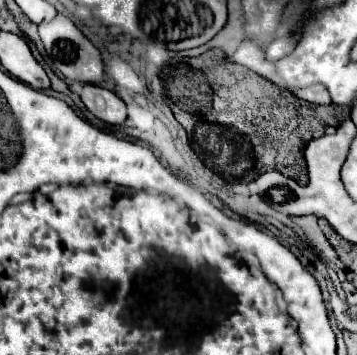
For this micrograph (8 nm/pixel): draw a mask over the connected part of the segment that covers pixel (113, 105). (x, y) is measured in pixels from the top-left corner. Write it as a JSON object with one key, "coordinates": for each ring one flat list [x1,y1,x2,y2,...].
{"coordinates":[[84,85,80,91,80,99,94,117,110,125,120,125,126,121,126,103,116,93,100,85]]}

